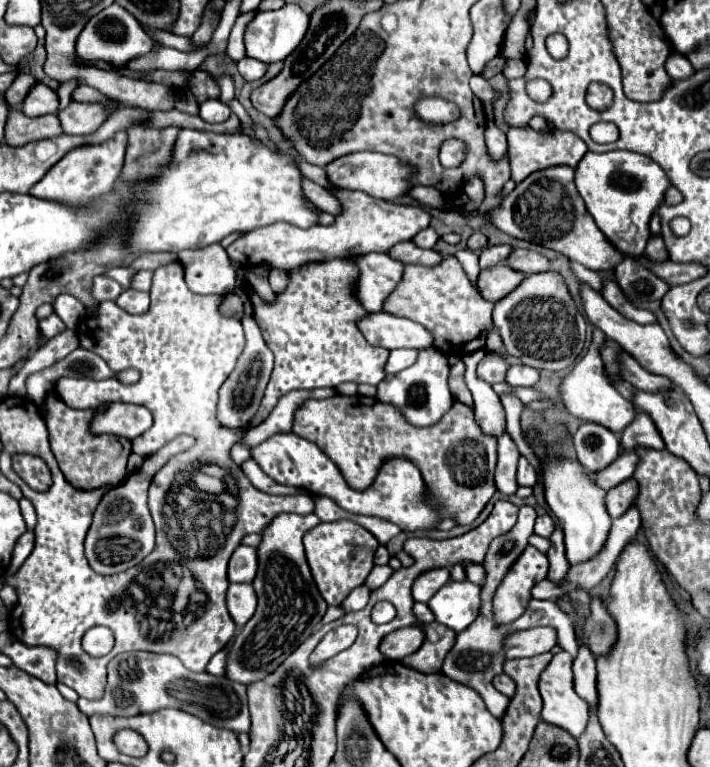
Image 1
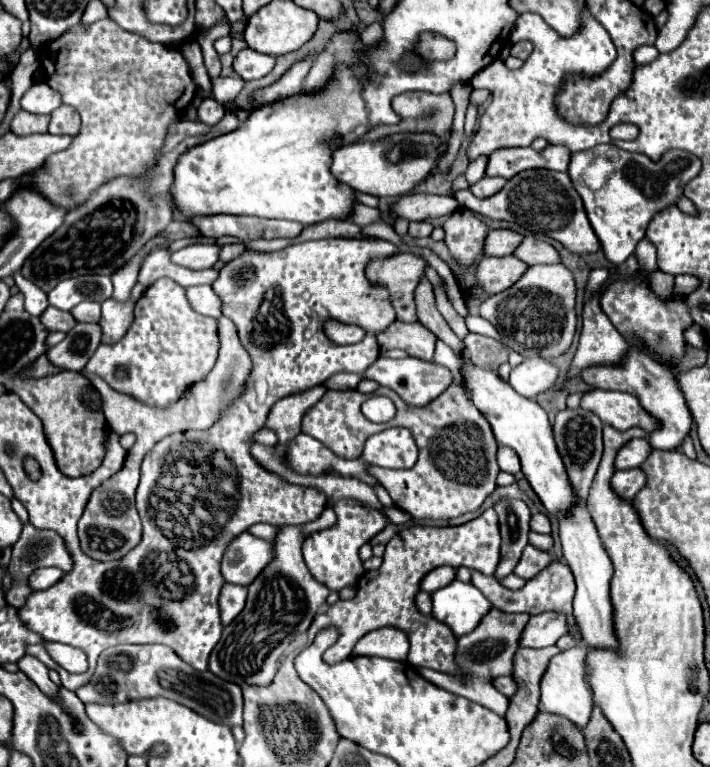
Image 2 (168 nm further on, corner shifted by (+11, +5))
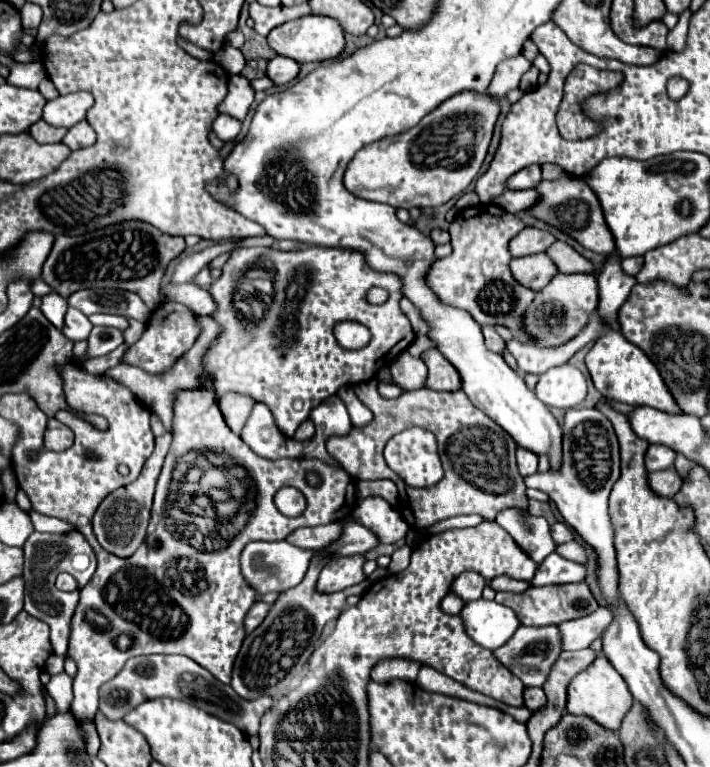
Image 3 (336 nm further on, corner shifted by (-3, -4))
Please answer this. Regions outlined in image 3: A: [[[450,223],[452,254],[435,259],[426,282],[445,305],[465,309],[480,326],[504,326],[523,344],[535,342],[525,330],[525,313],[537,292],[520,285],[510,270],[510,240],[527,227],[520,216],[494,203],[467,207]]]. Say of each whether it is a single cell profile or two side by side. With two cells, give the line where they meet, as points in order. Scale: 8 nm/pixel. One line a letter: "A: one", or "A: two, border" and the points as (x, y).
A: one

